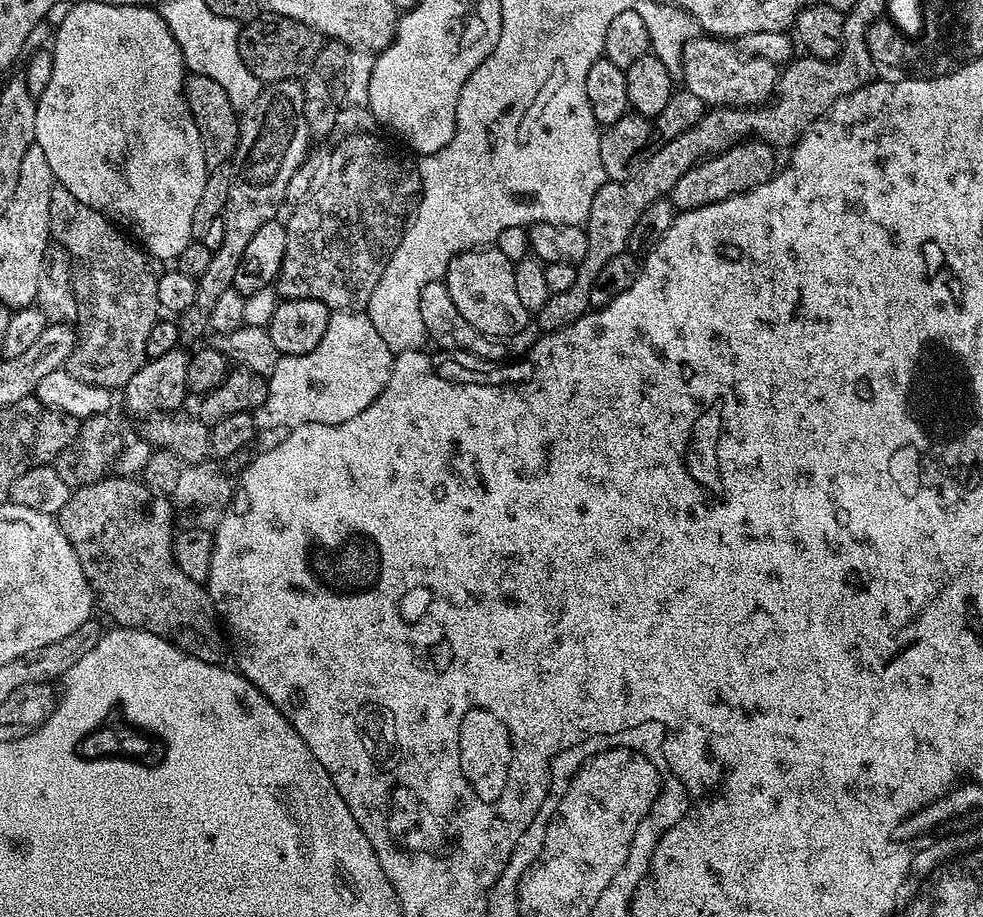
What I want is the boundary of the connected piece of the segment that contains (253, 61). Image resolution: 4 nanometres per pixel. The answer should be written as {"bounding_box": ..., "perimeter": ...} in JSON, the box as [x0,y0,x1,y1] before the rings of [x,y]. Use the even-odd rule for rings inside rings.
{"bounding_box":[238,11,322,84],"perimeter":[[[265,11],[240,28],[238,50],[242,62],[262,82],[273,84],[279,80],[300,80],[314,63],[322,45],[322,37],[306,22],[279,16],[277,12]]]}

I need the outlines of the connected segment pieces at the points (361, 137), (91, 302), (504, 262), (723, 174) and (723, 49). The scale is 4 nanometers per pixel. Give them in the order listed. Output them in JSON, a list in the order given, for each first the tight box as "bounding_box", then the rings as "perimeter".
[{"bounding_box":[274,132,420,310],"perimeter":[[[356,132],[353,136],[346,137],[333,150],[332,157],[330,155],[327,157],[326,171],[323,173],[319,183],[312,188],[304,200],[301,200],[291,209],[293,212],[289,216],[286,216],[286,254],[280,267],[280,275],[277,276],[274,283],[277,293],[286,300],[314,298],[318,302],[322,302],[330,310],[367,309],[370,302],[370,294],[374,294],[374,286],[378,286],[378,278],[382,278],[382,270],[386,270],[386,262],[390,262],[390,258],[394,254],[398,242],[404,237],[404,230],[406,221],[410,216],[410,209],[413,207],[414,201],[419,197],[420,193],[420,173],[413,161],[411,164],[410,161],[403,160],[386,141],[379,140],[376,136],[367,136],[364,132]]]},{"bounding_box":[48,186,161,390],"perimeter":[[[59,186],[53,187],[50,194],[48,230],[51,239],[61,244],[72,260],[76,295],[78,339],[63,369],[78,382],[109,390],[123,389],[148,359],[146,338],[161,311],[157,265],[136,243],[141,239],[137,225],[114,216],[106,208],[86,206],[70,190]]]},{"bounding_box":[443,246,530,338],"perimeter":[[[485,246],[458,253],[452,258],[443,281],[450,290],[450,298],[454,298],[454,306],[458,306],[458,314],[484,336],[505,338],[530,324],[530,313],[522,306],[518,289],[514,287],[514,262],[498,247]]]},{"bounding_box":[670,140,778,212],"perimeter":[[[745,140],[716,156],[710,156],[695,164],[682,178],[678,178],[672,187],[670,199],[672,207],[680,212],[689,212],[702,206],[710,206],[714,202],[722,202],[731,196],[742,194],[746,190],[754,190],[754,186],[762,186],[778,171],[776,164],[777,149],[771,148],[761,140]]]},{"bounding_box":[683,34,778,106],"perimeter":[[[707,34],[693,35],[684,44],[683,87],[698,94],[706,106],[759,106],[768,103],[776,91],[778,64],[761,56],[750,56],[731,48],[731,43]]]}]

